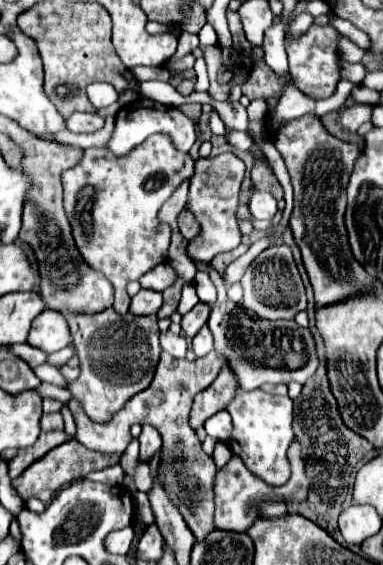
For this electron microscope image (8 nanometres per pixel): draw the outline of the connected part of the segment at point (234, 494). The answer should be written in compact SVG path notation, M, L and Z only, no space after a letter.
M292 439L290 449L288 449L288 459L290 459L290 467L292 467L290 481L282 487L272 487L272 485L266 485L264 481L258 481L258 477L252 477L252 473L246 469L242 459L238 455L232 455L232 459L218 471L216 487L214 487L218 529L246 533L250 529L250 525L258 517L262 517L258 511L258 503L264 503L264 501L306 501L308 493L310 493L310 479L306 477L306 455L302 453L298 439Z

